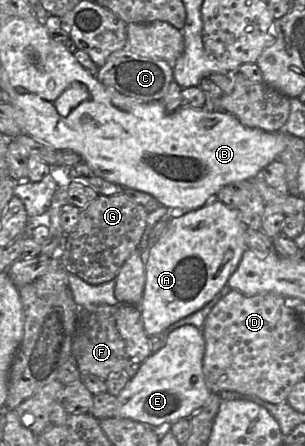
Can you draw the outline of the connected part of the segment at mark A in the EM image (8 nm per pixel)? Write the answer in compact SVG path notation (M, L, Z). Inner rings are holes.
M218 199L210 205L171 217L159 240L150 248L145 264L146 282L143 298L138 305L143 316L146 334L151 337L166 331L172 324L199 311L227 284L248 249L245 233L248 226L238 212Z

